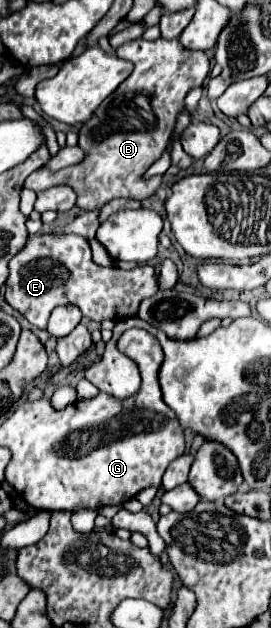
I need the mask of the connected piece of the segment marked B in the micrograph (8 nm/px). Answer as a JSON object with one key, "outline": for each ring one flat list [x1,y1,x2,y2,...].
{"outline":[[135,39,123,43,117,49,117,57,123,57,135,65,133,73,97,107,89,121,79,129,79,147,85,151,85,159,77,165,52,172,38,169,27,177,25,187,33,191,45,191,55,185,69,185,77,193,77,207,81,211,101,209,115,197,147,199,159,185,161,177,153,175,145,179,149,165,163,153,177,115,183,111,183,99,193,87,201,87,209,73,209,59,203,51,185,51,179,39]]}

